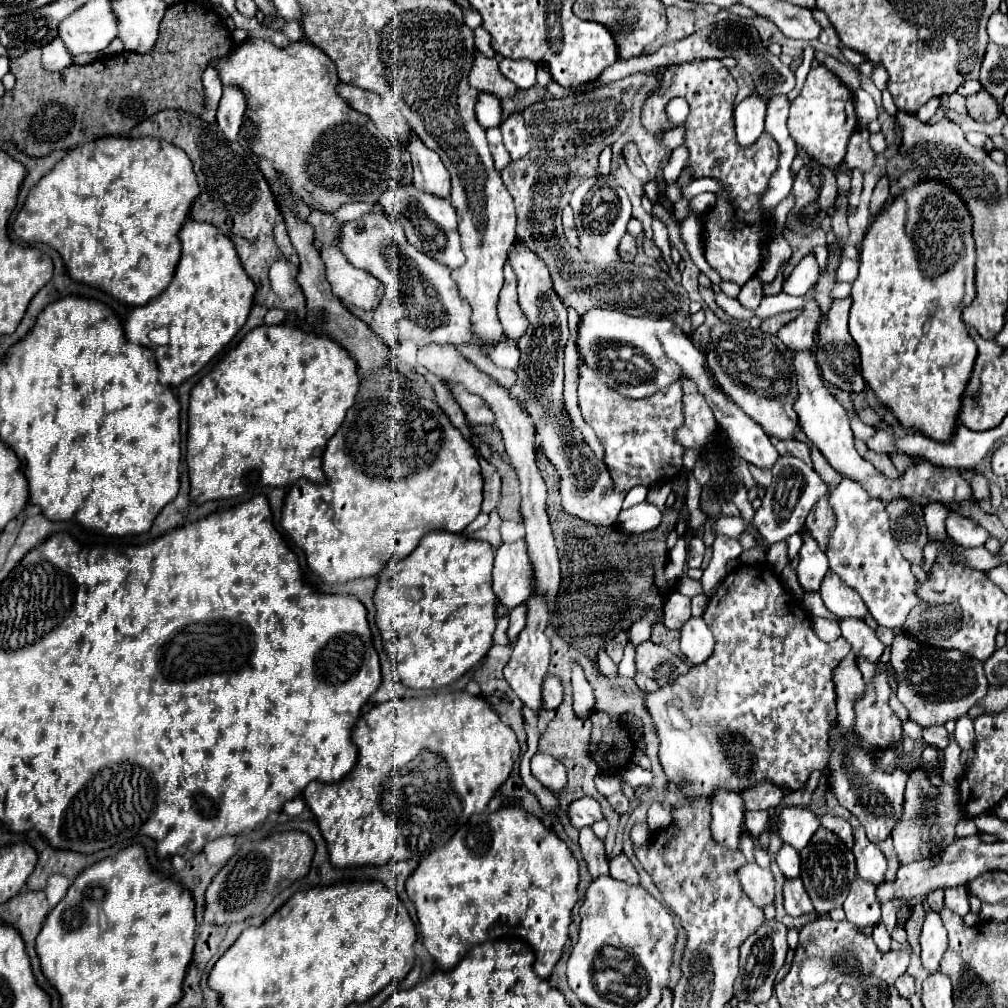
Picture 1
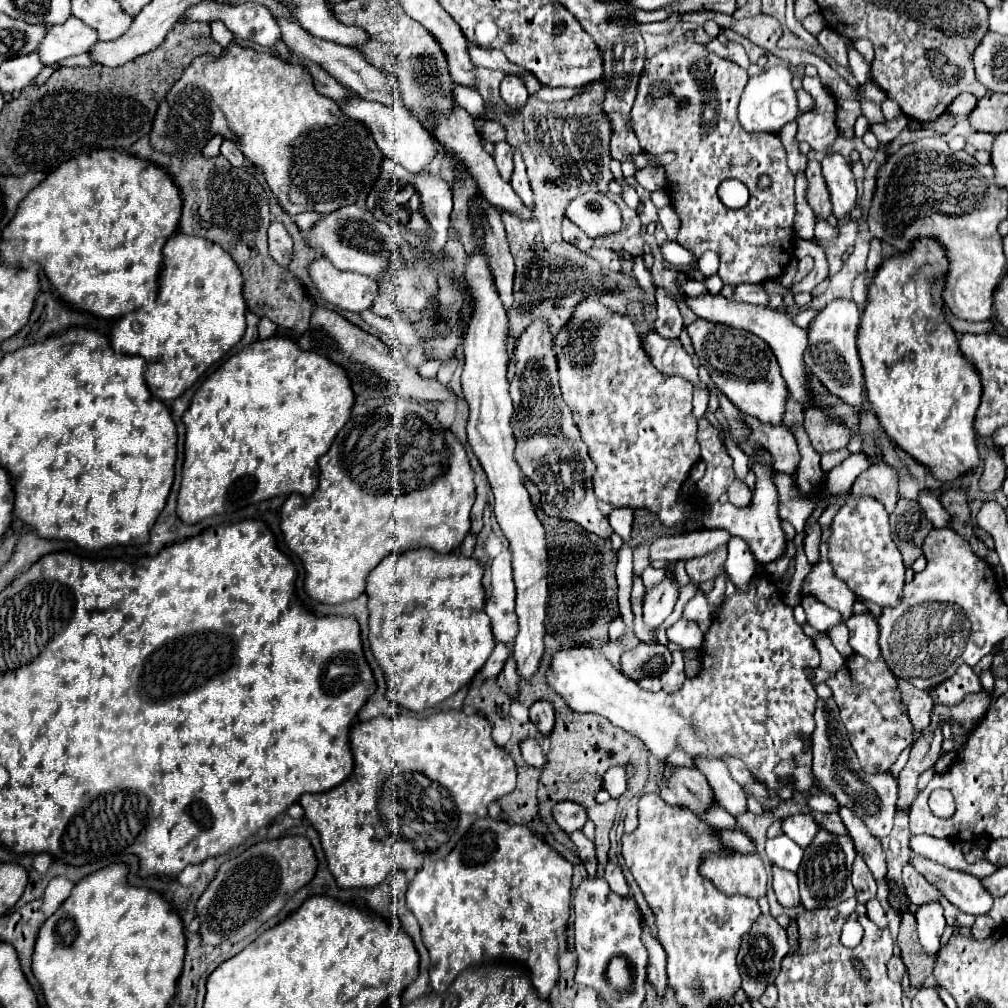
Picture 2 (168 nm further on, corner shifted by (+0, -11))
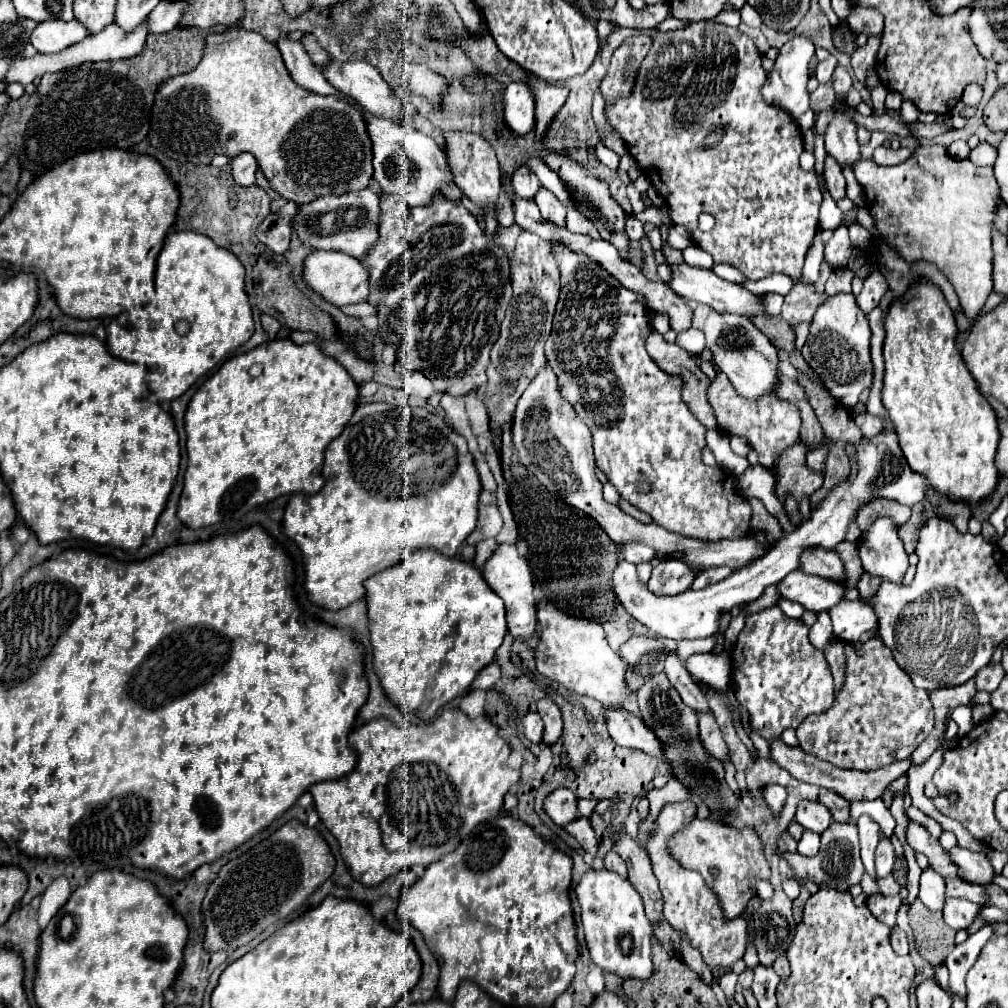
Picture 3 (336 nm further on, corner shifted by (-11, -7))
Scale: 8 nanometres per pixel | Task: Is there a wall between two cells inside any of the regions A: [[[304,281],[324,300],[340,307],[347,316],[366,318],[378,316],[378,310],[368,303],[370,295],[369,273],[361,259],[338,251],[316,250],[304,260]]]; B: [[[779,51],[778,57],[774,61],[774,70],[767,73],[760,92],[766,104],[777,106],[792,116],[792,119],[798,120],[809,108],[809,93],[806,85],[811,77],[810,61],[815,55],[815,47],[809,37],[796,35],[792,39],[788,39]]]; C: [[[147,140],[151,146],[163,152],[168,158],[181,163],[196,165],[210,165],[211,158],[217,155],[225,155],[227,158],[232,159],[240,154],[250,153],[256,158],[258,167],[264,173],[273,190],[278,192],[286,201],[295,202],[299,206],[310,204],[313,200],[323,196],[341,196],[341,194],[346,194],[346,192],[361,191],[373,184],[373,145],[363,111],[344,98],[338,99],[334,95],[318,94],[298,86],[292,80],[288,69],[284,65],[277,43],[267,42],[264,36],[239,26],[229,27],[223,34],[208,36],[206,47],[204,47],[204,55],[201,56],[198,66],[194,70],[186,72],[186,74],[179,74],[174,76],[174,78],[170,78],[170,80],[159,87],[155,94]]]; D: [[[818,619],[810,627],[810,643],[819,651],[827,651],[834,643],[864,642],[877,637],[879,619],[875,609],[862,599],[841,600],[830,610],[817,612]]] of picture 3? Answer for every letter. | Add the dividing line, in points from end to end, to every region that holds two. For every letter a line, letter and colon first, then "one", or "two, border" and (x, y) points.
A: two, border (367, 301), (351, 303), (340, 307)
B: one
C: one
D: two, border (827, 611), (832, 633), (839, 640)

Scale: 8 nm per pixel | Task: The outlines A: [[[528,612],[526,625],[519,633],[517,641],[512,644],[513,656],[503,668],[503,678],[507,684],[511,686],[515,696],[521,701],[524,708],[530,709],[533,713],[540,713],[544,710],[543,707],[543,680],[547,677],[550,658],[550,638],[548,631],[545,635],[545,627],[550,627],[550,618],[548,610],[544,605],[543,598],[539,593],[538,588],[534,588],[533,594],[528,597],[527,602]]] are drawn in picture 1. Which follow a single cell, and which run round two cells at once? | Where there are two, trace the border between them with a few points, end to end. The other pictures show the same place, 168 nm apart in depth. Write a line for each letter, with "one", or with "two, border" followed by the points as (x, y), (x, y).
A: one

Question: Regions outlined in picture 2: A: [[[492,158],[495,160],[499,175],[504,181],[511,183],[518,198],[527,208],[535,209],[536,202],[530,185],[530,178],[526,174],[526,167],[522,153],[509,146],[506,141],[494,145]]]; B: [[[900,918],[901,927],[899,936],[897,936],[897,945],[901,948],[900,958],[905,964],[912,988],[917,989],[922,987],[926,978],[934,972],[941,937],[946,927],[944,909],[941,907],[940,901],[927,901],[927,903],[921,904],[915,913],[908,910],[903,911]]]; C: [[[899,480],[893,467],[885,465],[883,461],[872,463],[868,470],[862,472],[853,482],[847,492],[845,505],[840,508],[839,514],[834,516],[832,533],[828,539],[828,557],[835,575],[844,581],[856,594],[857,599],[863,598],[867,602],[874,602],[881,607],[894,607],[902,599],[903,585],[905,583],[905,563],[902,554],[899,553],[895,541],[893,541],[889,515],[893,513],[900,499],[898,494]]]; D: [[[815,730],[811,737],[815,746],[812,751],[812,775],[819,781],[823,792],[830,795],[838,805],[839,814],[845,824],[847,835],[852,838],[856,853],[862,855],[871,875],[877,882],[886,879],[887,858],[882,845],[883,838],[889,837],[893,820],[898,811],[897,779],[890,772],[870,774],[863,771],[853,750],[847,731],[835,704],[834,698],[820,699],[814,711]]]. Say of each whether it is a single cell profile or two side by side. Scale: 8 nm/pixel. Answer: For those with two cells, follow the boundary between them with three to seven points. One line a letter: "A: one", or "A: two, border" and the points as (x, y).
A: two, border (514, 149), (513, 166), (511, 182)
B: two, border (915, 913), (916, 932), (920, 944), (928, 954), (937, 955)
C: two, border (848, 492), (854, 496), (866, 495), (873, 497), (882, 505), (888, 515)
D: two, border (838, 805), (844, 804), (848, 806), (862, 820), (866, 828), (880, 841)

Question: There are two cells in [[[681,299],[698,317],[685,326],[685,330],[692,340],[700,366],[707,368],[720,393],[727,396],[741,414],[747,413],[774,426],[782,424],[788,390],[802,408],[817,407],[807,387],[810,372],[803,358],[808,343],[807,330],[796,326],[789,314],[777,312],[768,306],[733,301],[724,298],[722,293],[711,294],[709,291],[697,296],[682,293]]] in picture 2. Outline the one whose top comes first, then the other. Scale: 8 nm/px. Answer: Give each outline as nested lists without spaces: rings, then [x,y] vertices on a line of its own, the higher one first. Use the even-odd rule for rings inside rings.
[[[709,291],[700,293],[697,296],[687,296],[687,294],[682,293],[681,299],[683,303],[685,303],[685,306],[687,306],[689,310],[692,310],[699,319],[743,329],[744,331],[752,332],[755,336],[758,336],[760,340],[765,341],[769,348],[771,348],[777,361],[779,361],[781,374],[796,402],[799,403],[802,408],[817,407],[807,387],[807,379],[809,379],[810,372],[808,372],[807,365],[805,365],[803,358],[808,343],[807,330],[796,326],[789,314],[777,312],[777,310],[772,310],[768,306],[758,306],[756,304],[748,304],[747,302],[733,301],[724,298],[722,293],[711,294]]]
[[[699,318],[685,326],[685,330],[692,340],[700,366],[707,368],[720,393],[727,396],[741,414],[747,413],[774,426],[782,424],[788,386],[779,361],[765,341],[752,332]]]

